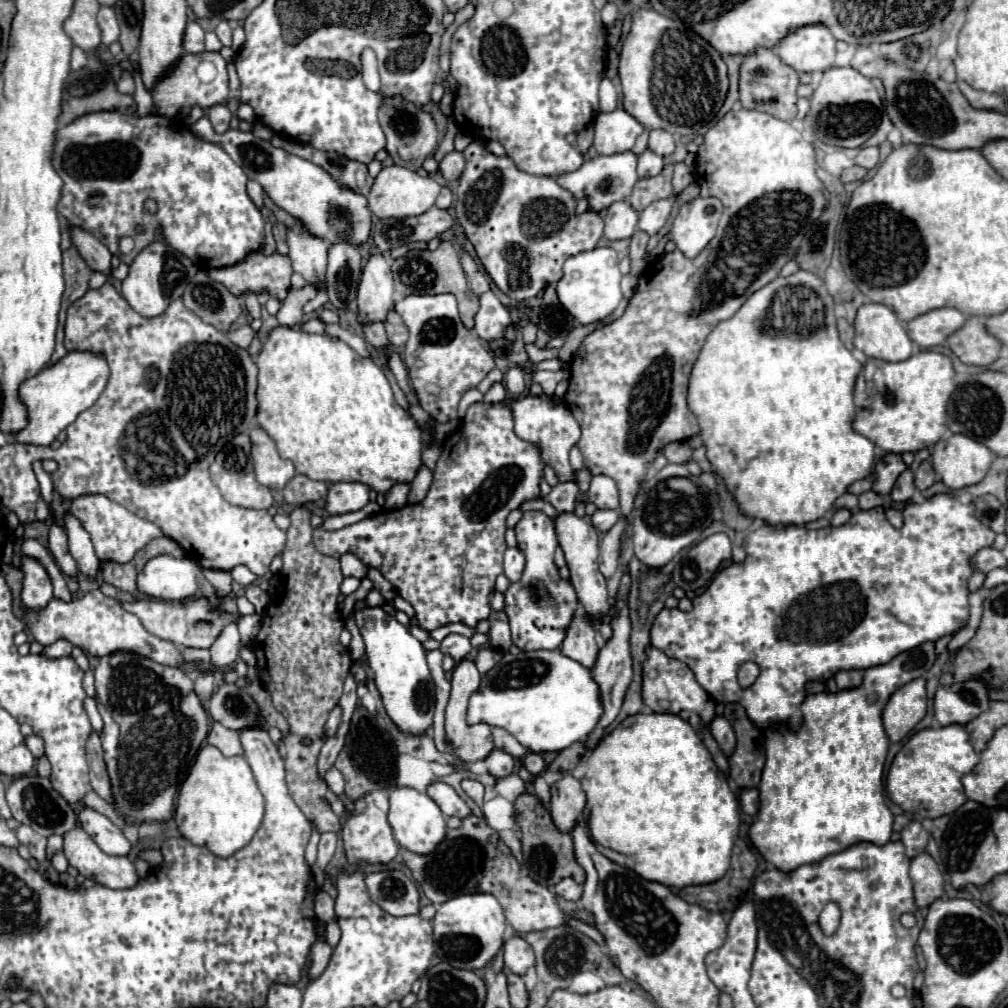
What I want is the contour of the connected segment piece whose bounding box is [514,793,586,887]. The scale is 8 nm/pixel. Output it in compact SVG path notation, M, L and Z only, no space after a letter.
M522 793L514 801L514 807L516 807L514 821L516 821L516 829L520 831L524 863L530 869L530 875L536 877L540 883L544 883L546 887L554 887L564 877L572 877L578 883L582 883L586 879L586 875L584 875L584 869L574 859L572 837L570 837L570 833L564 833L554 825L552 817L550 817L548 809L542 805L542 801L534 793Z

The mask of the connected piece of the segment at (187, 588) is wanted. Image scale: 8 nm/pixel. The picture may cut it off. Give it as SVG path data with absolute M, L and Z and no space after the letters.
M160 555L144 565L138 575L138 591L164 601L186 601L198 593L200 571L200 565L190 559Z

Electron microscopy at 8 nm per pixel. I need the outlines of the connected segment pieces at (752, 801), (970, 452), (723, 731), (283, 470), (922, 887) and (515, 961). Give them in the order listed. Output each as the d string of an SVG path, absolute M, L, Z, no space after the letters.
M744 789L740 793L740 807L750 817L756 817L756 813L758 813L758 791L756 789Z
M962 433L942 439L932 449L934 471L950 489L962 489L982 481L992 461L994 453L988 447Z
M716 715L712 721L710 721L710 731L714 735L714 739L720 743L722 751L726 755L732 755L734 747L736 747L736 737L734 737L734 731L732 731L732 725L728 719L724 719L722 715Z
M260 427L250 431L252 439L252 459L254 473L260 485L268 489L282 489L294 477L294 465L290 461L280 459L274 441Z
M924 851L910 863L910 877L914 883L914 899L920 909L932 905L944 895L944 879L936 861Z
M512 935L504 943L504 963L508 971L516 975L524 975L536 963L534 951L520 935Z

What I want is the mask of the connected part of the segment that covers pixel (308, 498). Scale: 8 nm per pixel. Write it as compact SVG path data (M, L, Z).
M296 475L286 487L284 487L284 501L290 505L306 505L312 501L320 501L328 493L328 483L324 481L312 481L306 475Z

